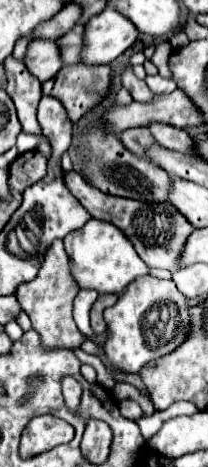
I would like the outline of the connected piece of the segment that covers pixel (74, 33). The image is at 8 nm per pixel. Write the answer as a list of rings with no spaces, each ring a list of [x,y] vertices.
[[[74,25],[74,29],[70,29],[70,33],[66,33],[58,39],[58,49],[62,53],[64,65],[78,63],[78,57],[82,51],[82,33],[84,33],[84,25]]]

